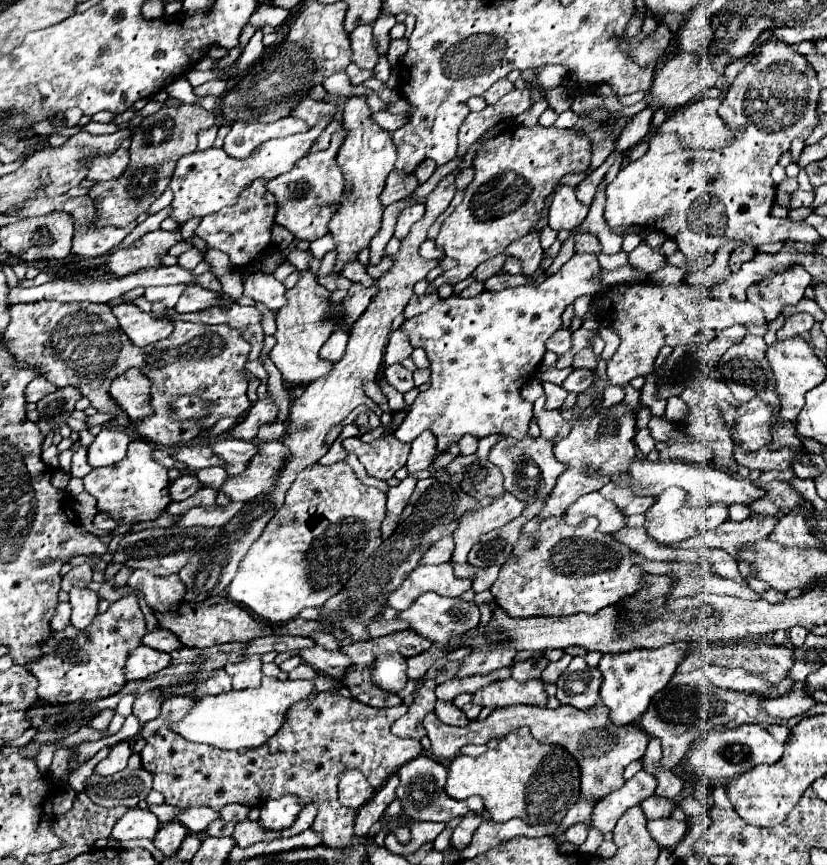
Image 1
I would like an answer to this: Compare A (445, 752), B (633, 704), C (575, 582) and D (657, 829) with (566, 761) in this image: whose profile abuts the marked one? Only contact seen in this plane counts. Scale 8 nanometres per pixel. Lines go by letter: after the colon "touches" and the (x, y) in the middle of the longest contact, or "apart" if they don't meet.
A: touches (551, 743)
B: apart
C: apart
D: apart

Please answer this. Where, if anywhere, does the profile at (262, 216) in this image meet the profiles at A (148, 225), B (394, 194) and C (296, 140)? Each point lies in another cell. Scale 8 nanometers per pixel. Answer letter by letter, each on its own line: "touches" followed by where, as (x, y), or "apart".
A: apart
B: apart
C: touches (236, 197)

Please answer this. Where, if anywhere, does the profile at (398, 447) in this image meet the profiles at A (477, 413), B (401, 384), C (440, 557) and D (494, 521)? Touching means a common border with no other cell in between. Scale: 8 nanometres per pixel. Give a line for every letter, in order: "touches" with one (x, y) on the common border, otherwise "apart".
A: touches (399, 439)
B: apart
C: apart
D: apart

